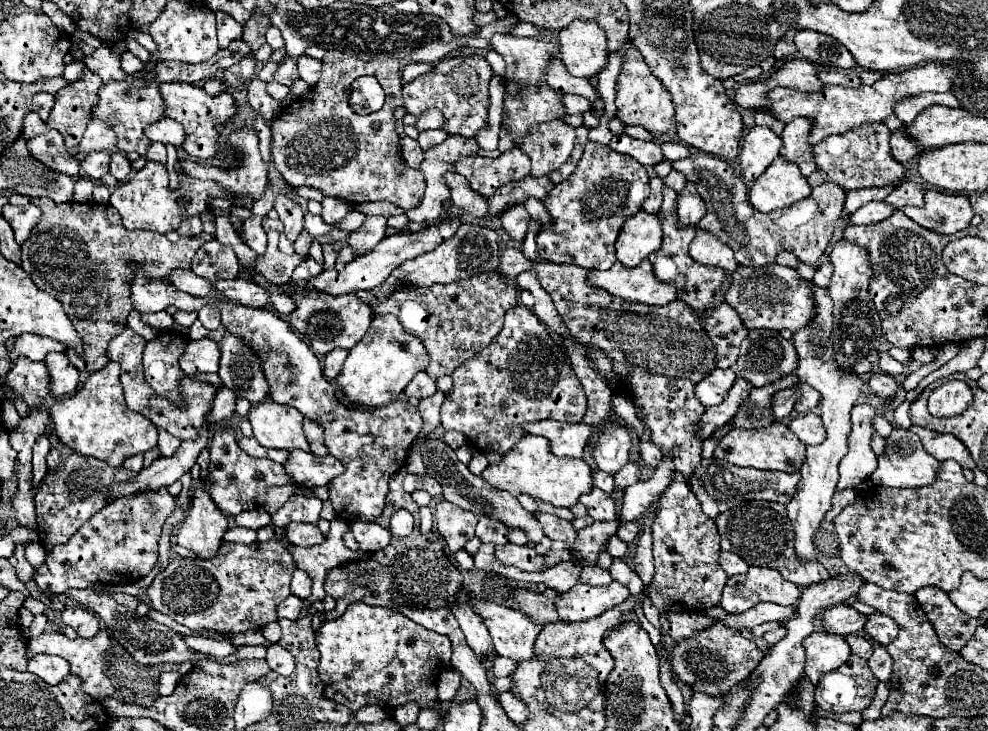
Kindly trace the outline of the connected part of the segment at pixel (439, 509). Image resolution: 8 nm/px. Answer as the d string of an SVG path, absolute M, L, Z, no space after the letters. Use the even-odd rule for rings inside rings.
M445 501L435 503L435 523L437 523L437 533L445 541L447 549L451 553L463 549L463 545L475 537L476 516L461 509L459 506Z

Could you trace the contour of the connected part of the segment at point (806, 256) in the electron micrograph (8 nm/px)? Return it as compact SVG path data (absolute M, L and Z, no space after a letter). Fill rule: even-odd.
M693 149L689 157L673 161L673 169L695 183L697 193L707 205L707 213L699 221L699 227L705 231L713 231L713 235L729 245L735 253L737 263L741 265L769 265L779 251L789 251L803 263L817 267L819 257L825 253L831 241L835 223L837 219L841 219L845 203L845 191L837 183L823 183L811 191L809 199L801 199L789 207L771 213L761 213L749 207L747 185L723 159Z

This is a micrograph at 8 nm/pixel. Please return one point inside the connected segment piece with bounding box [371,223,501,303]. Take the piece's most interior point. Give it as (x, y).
(472, 249)

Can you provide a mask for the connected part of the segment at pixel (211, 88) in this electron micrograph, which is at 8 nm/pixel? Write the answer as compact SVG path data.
M213 77L213 79L207 79L207 81L203 83L203 89L205 89L209 95L219 95L219 93L227 91L229 87L227 87L227 83L225 83L225 81L221 81L221 79Z

